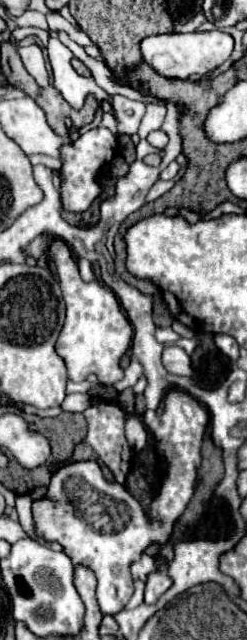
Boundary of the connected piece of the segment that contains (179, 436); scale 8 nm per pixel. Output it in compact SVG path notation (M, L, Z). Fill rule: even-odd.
M171 389L163 403L165 407L161 415L150 409L144 412L145 422L157 439L157 453L166 462L167 471L164 472L159 490L152 496L149 515L145 514L139 501L123 485L105 481L97 461L77 461L59 467L51 475L47 495L33 501L35 533L45 541L59 543L75 567L81 565L95 573L97 601L103 615L119 613L127 605L133 595L133 577L129 571L131 563L141 559L149 543L165 543L169 539L175 519L185 511L193 495L197 467L201 465L201 441L209 413L201 403L179 389Z

